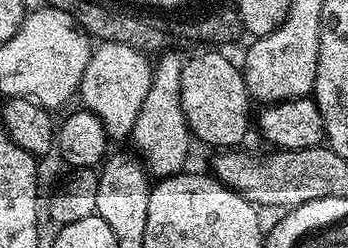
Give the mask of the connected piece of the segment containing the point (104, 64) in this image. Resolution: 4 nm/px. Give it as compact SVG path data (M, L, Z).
M101 42L93 49L86 72L82 72L78 98L83 109L102 120L109 139L127 139L131 135L134 120L138 120L138 112L142 112L142 100L146 100L146 92L150 92L152 68L149 55L126 48L126 44Z

